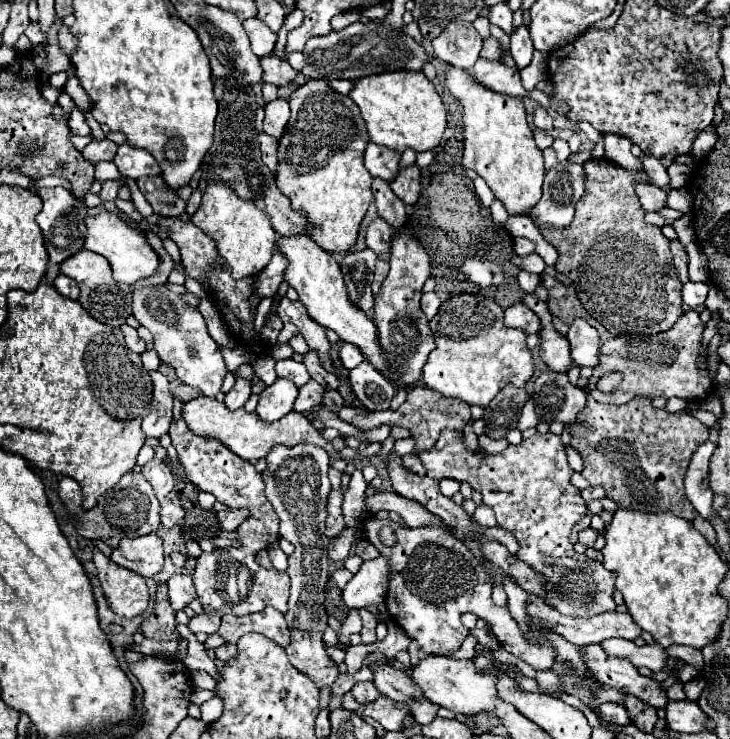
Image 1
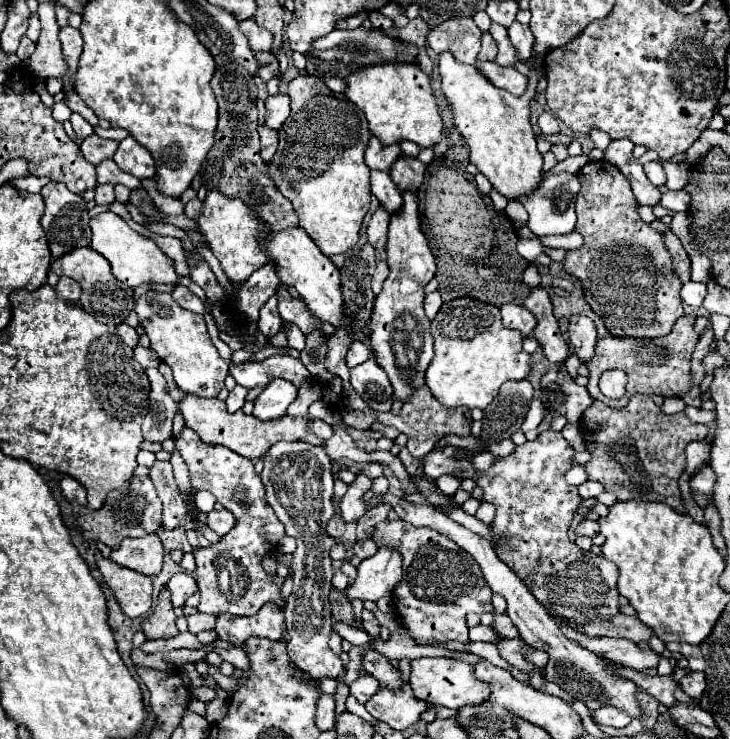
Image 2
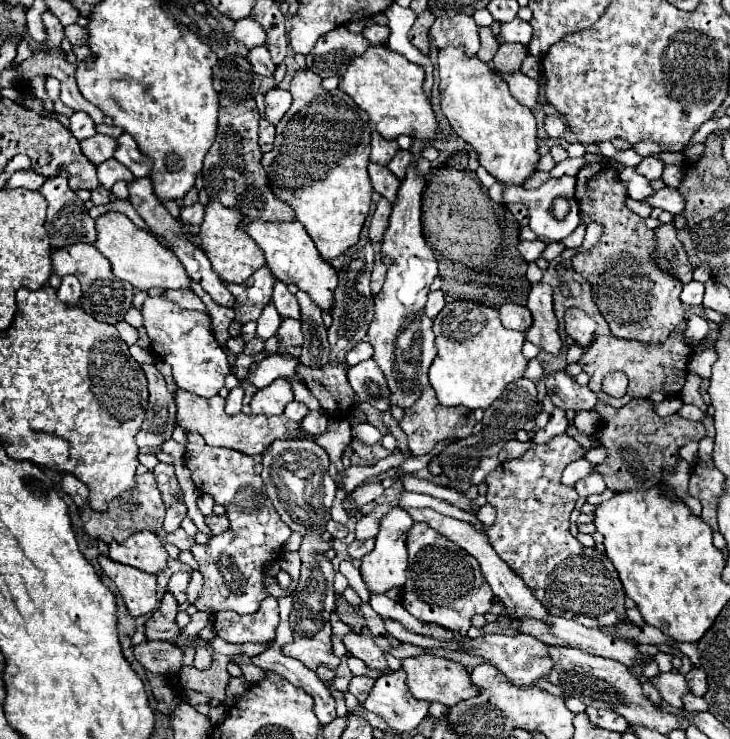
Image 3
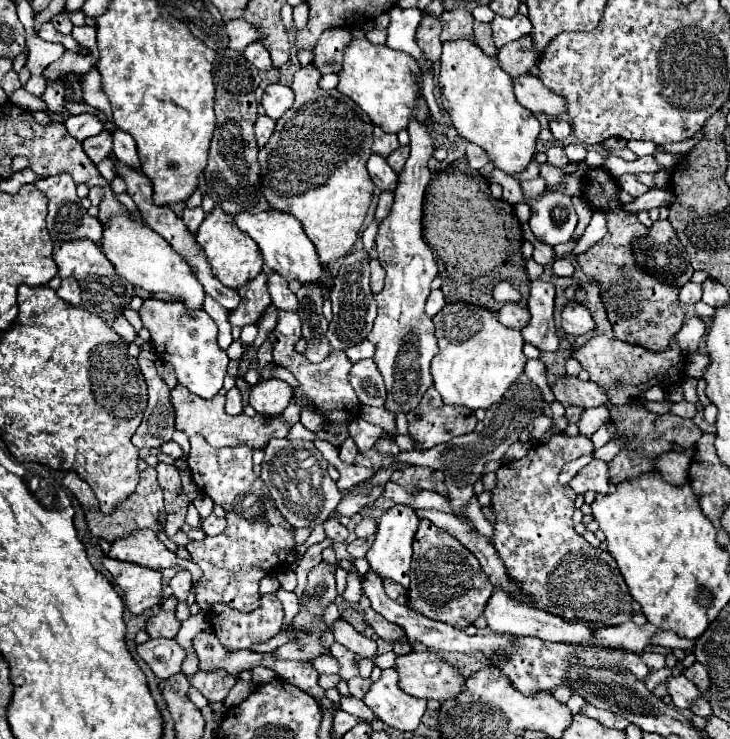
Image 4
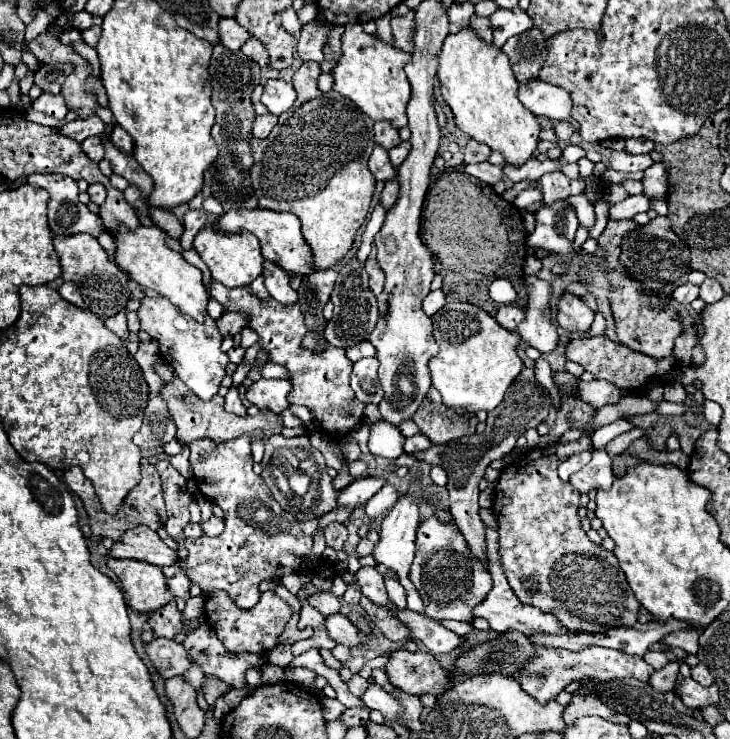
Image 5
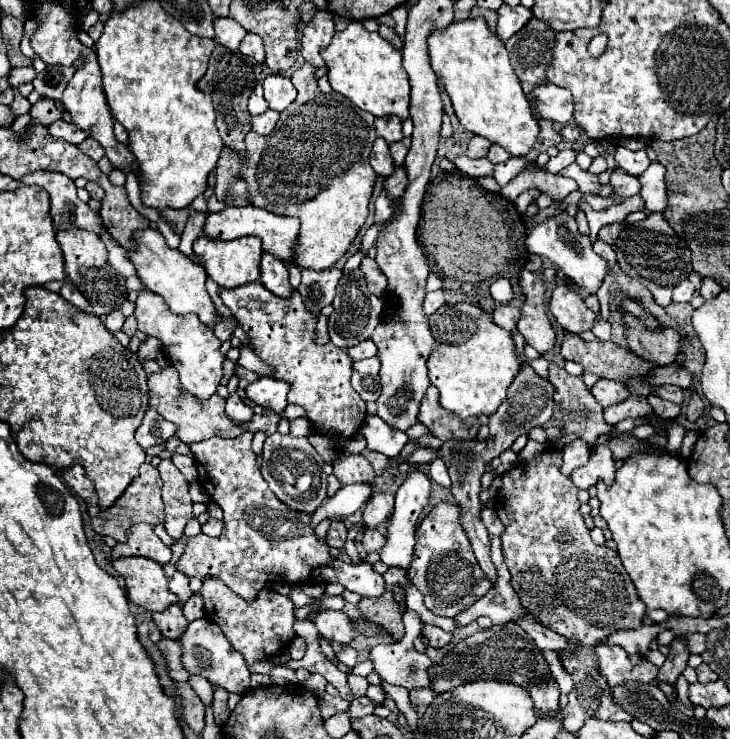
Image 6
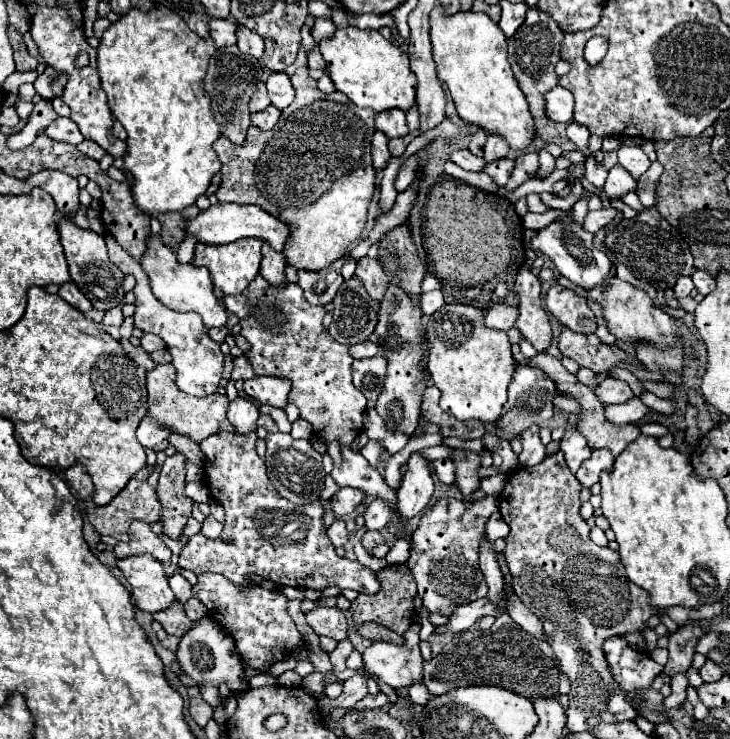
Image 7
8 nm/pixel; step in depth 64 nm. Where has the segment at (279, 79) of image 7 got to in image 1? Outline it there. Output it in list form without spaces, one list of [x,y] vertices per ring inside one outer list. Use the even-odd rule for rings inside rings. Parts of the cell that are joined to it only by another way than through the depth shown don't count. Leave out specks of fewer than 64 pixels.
[[[276,98],[272,102],[268,102],[264,106],[266,110],[266,118],[264,118],[264,132],[274,136],[274,138],[280,138],[288,118],[290,118],[290,106],[288,106],[288,100],[282,100],[282,98]]]

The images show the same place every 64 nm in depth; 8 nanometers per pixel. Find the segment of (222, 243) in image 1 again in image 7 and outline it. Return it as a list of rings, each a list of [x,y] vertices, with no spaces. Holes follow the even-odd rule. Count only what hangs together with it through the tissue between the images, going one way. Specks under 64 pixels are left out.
[[[246,238],[246,240],[238,240],[238,242],[232,242],[232,244],[226,244],[226,246],[196,244],[192,262],[196,266],[206,266],[210,270],[214,286],[220,288],[224,296],[240,294],[258,276],[258,268],[260,268],[260,260],[262,260],[260,246],[262,246],[262,242],[258,238]]]

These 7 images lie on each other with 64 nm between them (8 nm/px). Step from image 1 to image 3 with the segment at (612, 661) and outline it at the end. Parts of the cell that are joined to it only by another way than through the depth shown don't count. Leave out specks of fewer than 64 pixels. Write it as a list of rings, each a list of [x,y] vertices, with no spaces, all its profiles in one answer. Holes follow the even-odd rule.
[[[668,672],[668,674],[656,676],[654,684],[656,684],[656,688],[662,692],[662,698],[664,698],[670,706],[674,706],[674,708],[678,708],[678,710],[684,708],[682,696],[688,694],[688,682],[686,682],[686,678],[684,678],[682,674],[672,674],[672,672]]]

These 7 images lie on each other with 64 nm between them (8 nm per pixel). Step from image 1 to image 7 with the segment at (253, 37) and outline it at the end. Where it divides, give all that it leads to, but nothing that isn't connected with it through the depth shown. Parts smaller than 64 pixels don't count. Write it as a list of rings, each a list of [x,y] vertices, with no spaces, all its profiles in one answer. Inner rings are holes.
[[[212,18],[210,20],[210,38],[214,40],[216,48],[236,44],[236,24],[230,20]]]

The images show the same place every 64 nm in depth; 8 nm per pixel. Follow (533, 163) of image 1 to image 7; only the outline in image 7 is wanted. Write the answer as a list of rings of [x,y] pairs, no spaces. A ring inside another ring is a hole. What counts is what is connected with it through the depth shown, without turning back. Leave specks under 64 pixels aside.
[[[442,4],[430,14],[430,40],[438,66],[440,80],[448,86],[456,104],[458,116],[474,126],[504,136],[512,150],[524,150],[536,134],[532,126],[530,106],[508,62],[508,38],[500,26],[484,12],[456,12],[448,14]]]

